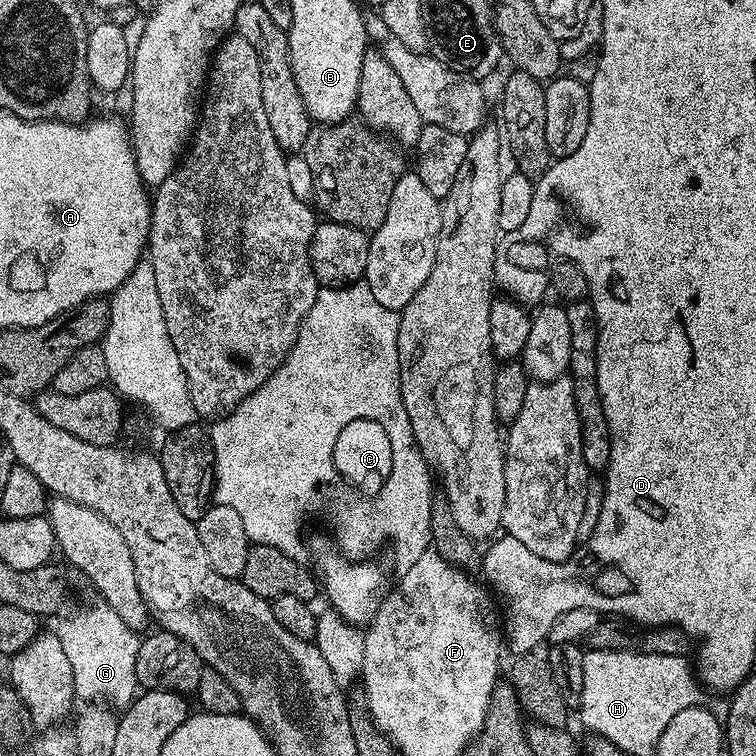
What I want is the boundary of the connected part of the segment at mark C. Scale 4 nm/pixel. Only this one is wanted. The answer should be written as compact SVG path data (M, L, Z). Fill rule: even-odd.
M352 416L340 432L336 432L336 440L332 440L332 472L336 472L336 480L340 480L340 488L344 492L352 492L360 504L376 504L380 500L380 492L388 488L388 480L392 480L392 468L396 468L396 448L392 448L392 436L388 436L388 428L376 420L376 416Z

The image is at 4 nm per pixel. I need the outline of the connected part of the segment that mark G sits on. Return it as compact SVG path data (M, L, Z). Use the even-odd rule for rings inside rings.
M103 602L76 612L54 635L62 642L62 651L70 662L74 674L74 690L84 702L103 702L116 710L123 710L136 699L136 659L141 637L137 629L126 626L114 610Z

